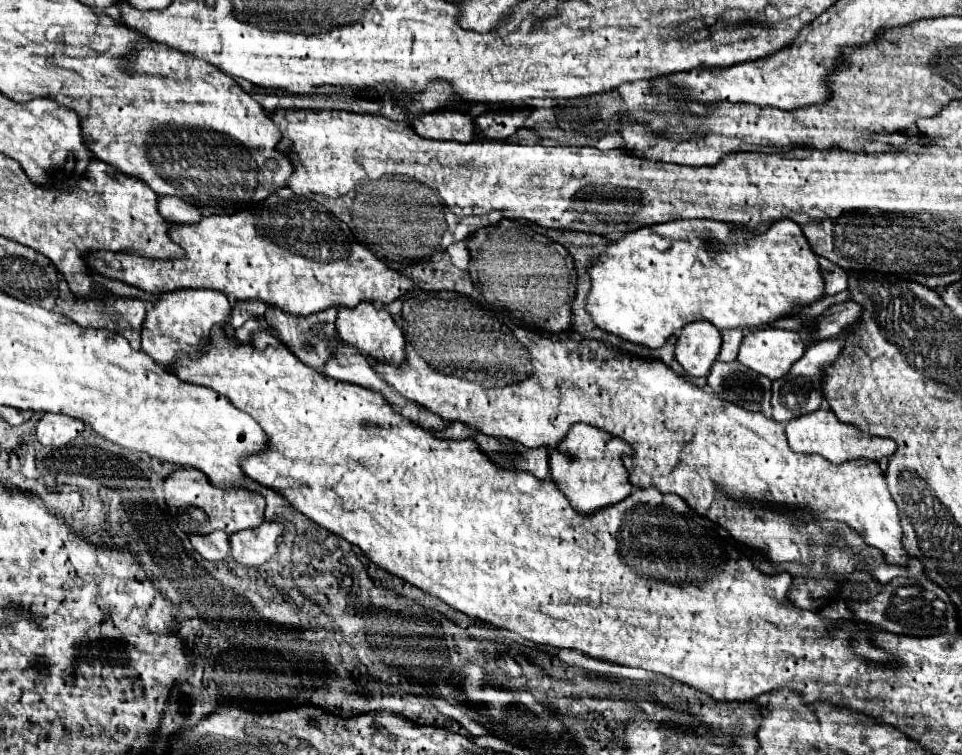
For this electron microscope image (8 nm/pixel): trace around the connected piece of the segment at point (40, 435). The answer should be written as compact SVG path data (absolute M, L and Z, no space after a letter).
M45 413L37 423L37 439L45 447L63 447L81 435L85 423L61 413Z

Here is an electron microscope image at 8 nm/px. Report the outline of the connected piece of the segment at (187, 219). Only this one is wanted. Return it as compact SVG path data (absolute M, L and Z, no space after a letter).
M161 197L157 209L169 223L197 223L201 219L199 209L179 197Z

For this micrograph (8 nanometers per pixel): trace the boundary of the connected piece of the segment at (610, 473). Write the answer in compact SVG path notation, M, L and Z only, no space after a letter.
M571 425L567 439L561 441L559 449L551 449L549 467L551 479L565 493L569 503L579 513L595 513L601 507L615 505L631 495L633 485L629 483L629 473L623 465L625 451L633 451L623 439L589 425Z

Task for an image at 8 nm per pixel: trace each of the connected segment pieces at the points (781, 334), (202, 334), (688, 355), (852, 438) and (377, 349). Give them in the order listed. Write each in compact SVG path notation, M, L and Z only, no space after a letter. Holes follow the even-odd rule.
M767 328L747 331L737 361L759 375L779 379L805 353L805 343L795 331Z
M179 289L175 293L165 293L157 297L157 303L147 311L143 321L143 351L151 355L157 363L169 365L179 351L187 355L197 355L209 345L209 331L213 325L225 327L231 319L231 305L223 293L215 293L213 289Z
M699 320L681 329L675 345L675 357L693 377L705 377L717 359L721 348L721 333L708 321Z
M817 409L813 413L807 413L807 415L801 415L793 421L789 421L787 427L785 427L785 434L789 439L789 447L793 451L817 453L817 455L821 455L821 457L825 457L827 461L833 461L833 463L845 463L845 461L857 459L857 457L881 459L883 455L885 457L893 455L895 449L897 449L895 441L885 439L885 437L871 437L871 435L867 435L867 433L863 433L863 431L859 431L859 429L847 425L847 423L842 423L831 410ZM859 443L861 443L861 453L859 453Z
M369 301L359 303L355 309L339 309L337 313L337 333L341 335L343 341L349 345L359 347L367 355L371 355L377 361L401 365L405 357L405 339L401 329L395 325L391 313L385 307L375 307Z

